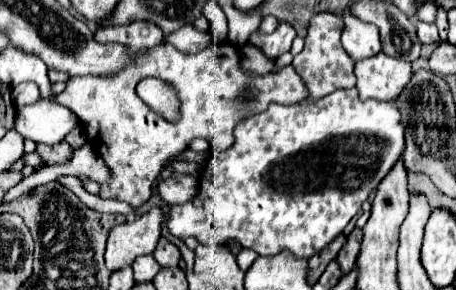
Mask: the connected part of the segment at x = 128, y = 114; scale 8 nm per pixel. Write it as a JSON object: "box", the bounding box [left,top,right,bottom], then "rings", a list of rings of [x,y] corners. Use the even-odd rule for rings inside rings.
{"box":[58,44,308,208],"rings":[[[160,44],[152,50],[148,50],[144,56],[136,58],[136,64],[128,64],[124,72],[118,72],[116,76],[84,76],[84,78],[70,78],[66,82],[66,90],[58,94],[58,104],[64,104],[76,112],[84,132],[88,134],[90,146],[104,158],[106,166],[110,168],[110,180],[100,184],[100,198],[112,198],[112,200],[124,200],[132,208],[142,206],[152,196],[152,184],[162,172],[166,160],[170,156],[176,156],[184,152],[192,138],[212,138],[218,132],[232,132],[234,124],[244,120],[250,114],[264,112],[268,104],[296,104],[304,98],[308,98],[308,90],[304,88],[304,82],[296,74],[292,66],[282,68],[276,74],[266,76],[250,76],[248,72],[242,72],[238,50],[230,46],[230,54],[220,54],[216,48],[206,48],[198,54],[182,54],[170,44]],[[142,78],[160,78],[166,84],[170,84],[180,100],[180,118],[178,122],[170,122],[162,116],[158,116],[154,110],[150,110],[138,96],[136,96],[136,84]]]}

